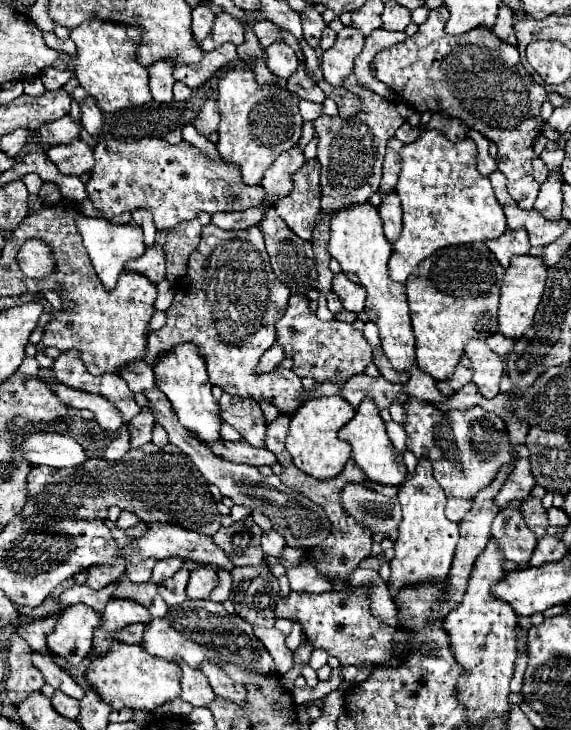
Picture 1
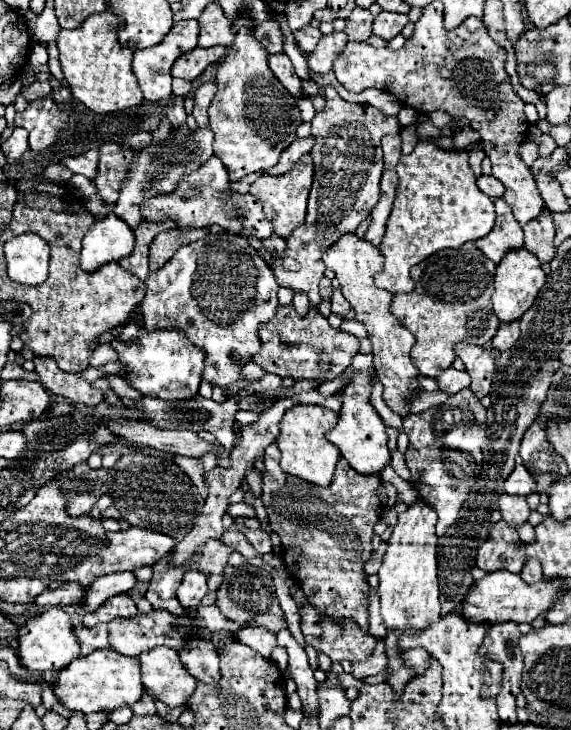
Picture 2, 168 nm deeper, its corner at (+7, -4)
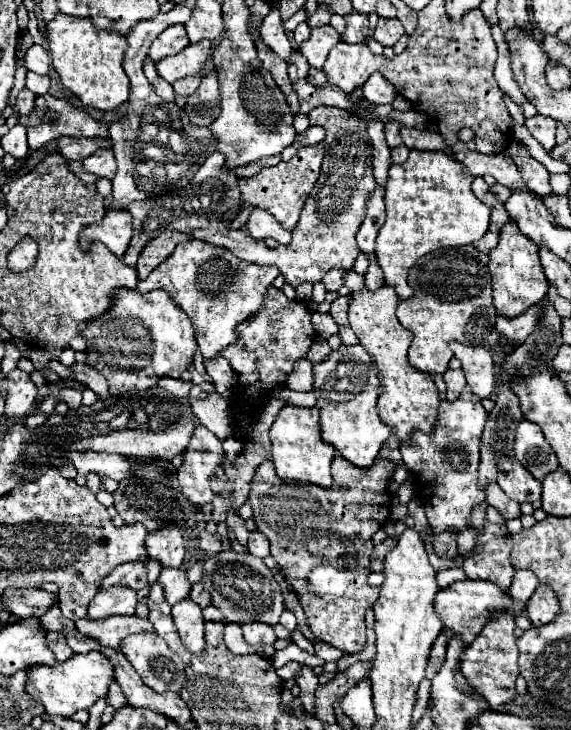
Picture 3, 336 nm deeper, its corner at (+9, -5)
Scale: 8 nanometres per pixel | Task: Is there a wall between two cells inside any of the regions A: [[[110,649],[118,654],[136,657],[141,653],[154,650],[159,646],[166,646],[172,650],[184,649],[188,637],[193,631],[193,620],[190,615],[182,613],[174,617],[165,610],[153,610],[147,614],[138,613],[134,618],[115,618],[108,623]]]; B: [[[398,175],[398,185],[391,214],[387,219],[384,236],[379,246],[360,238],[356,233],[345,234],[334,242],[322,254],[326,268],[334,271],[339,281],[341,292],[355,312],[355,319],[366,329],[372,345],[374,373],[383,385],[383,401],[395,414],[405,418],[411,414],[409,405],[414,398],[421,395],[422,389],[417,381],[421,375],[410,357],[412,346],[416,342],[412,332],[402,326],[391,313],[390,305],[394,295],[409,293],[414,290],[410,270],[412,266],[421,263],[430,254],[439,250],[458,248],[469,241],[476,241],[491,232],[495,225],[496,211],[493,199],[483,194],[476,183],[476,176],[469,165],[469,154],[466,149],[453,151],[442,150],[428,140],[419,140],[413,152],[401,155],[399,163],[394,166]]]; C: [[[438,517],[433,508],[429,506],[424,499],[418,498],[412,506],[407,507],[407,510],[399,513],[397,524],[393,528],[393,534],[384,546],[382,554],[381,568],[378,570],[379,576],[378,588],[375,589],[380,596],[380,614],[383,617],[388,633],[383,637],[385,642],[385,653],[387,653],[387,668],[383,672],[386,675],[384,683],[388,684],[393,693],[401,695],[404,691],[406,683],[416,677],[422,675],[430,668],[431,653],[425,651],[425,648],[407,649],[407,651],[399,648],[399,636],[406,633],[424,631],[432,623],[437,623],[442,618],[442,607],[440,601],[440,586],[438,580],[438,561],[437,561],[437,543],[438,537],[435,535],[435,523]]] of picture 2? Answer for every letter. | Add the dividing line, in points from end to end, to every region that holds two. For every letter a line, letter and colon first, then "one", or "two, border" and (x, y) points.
A: one
B: two, border (378, 247), (383, 259), (383, 265), (374, 277), (374, 282), (380, 288), (394, 294)
C: two, border (404, 651), (404, 663), (416, 674)

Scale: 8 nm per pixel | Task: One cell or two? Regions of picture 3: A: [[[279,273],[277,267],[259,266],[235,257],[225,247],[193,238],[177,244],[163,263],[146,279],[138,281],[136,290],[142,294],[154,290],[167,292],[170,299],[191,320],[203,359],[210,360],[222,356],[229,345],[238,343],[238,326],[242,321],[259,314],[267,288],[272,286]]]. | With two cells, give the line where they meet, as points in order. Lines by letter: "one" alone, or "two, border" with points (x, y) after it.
A: one

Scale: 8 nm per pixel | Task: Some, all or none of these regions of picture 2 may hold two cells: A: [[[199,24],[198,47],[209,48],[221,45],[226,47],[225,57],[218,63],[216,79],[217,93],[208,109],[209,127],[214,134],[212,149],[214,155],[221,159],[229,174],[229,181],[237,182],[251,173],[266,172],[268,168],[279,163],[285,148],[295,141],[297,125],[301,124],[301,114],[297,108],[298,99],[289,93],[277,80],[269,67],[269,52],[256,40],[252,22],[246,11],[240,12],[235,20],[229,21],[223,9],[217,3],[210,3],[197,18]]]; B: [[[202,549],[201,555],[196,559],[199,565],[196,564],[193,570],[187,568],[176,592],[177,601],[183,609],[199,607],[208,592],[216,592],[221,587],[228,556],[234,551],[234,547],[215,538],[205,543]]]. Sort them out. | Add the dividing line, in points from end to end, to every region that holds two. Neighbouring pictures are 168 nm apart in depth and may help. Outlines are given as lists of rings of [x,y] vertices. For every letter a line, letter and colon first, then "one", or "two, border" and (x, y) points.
A: two, border (232, 21), (233, 40), (228, 45), (228, 48)
B: two, border (196, 566), (205, 577), (206, 589), (208, 591)

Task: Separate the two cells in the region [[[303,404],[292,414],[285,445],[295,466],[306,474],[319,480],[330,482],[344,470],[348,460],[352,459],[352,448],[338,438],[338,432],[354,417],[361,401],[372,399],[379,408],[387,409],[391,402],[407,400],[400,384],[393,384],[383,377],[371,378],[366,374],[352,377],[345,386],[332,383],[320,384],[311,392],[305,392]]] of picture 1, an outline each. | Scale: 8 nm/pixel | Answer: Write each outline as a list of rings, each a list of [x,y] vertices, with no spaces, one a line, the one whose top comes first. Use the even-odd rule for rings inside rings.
[[[366,374],[352,377],[345,386],[337,386],[332,383],[317,383],[317,387],[313,391],[305,392],[304,398],[316,399],[317,397],[336,394],[345,398],[354,410],[357,410],[361,401],[365,399],[372,399],[379,411],[389,408],[391,402],[396,399],[401,403],[407,400],[400,384],[388,382],[383,377],[374,379],[371,376],[366,376]]]
[[[339,394],[304,399],[296,413],[292,414],[285,445],[295,466],[319,480],[330,482],[344,470],[352,459],[352,448],[338,438],[338,432],[354,417],[355,410]]]

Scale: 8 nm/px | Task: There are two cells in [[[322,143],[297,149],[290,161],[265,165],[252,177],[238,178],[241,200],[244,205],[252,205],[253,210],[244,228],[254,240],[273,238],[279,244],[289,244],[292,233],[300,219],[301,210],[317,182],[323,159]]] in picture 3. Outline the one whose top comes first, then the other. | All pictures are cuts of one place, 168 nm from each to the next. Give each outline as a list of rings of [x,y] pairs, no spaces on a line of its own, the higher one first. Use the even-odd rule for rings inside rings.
[[[322,143],[297,149],[290,161],[277,162],[274,166],[265,165],[252,177],[238,178],[241,200],[244,205],[252,205],[269,211],[281,226],[288,231],[295,229],[300,219],[301,210],[317,182],[323,159]]]
[[[253,206],[244,228],[248,230],[249,236],[254,240],[264,240],[271,237],[279,244],[289,244],[291,242],[291,231],[284,229],[281,223],[263,208]]]

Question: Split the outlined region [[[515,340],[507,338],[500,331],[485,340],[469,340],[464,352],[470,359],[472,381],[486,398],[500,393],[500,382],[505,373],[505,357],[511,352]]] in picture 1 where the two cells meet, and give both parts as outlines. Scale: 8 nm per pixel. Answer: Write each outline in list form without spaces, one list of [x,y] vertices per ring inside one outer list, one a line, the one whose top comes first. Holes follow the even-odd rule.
[[[500,331],[492,334],[492,336],[489,336],[488,339],[486,339],[486,345],[488,345],[488,347],[503,360],[511,352],[514,343],[515,340],[513,338],[503,336]]]
[[[469,340],[464,352],[470,359],[472,381],[486,398],[494,398],[500,393],[500,382],[505,373],[505,361],[486,345],[485,340]]]

